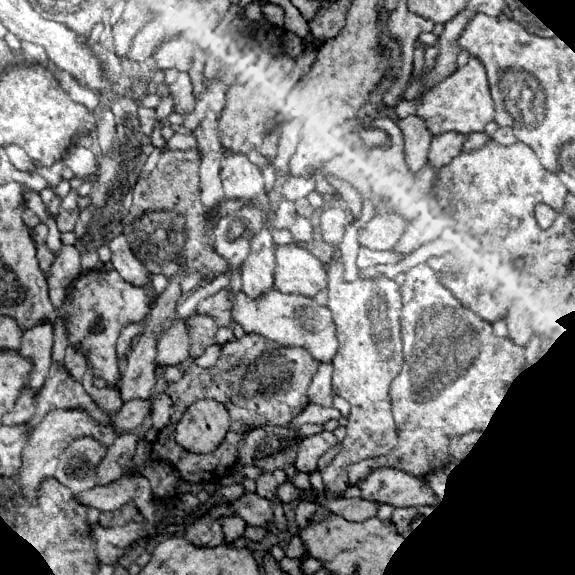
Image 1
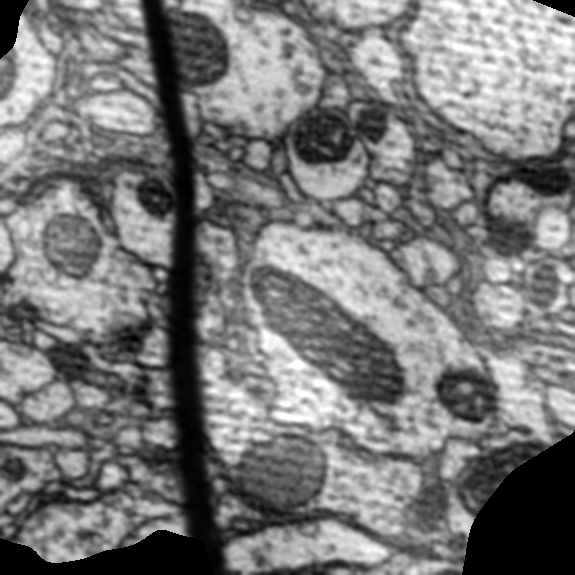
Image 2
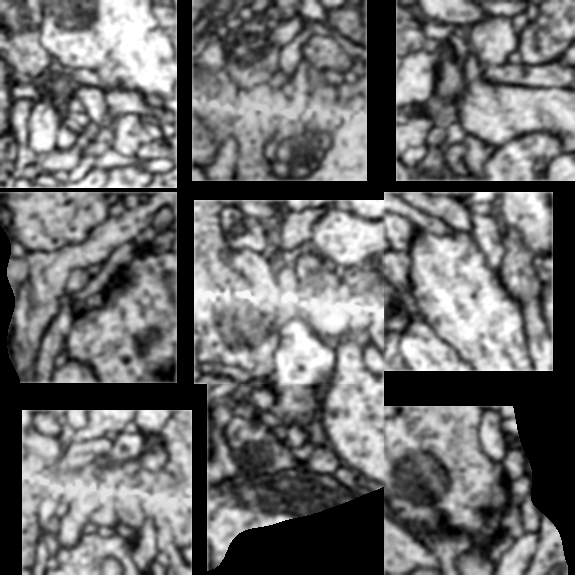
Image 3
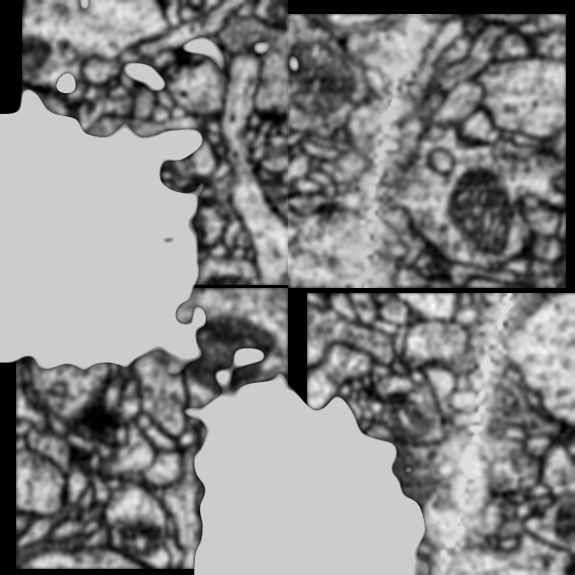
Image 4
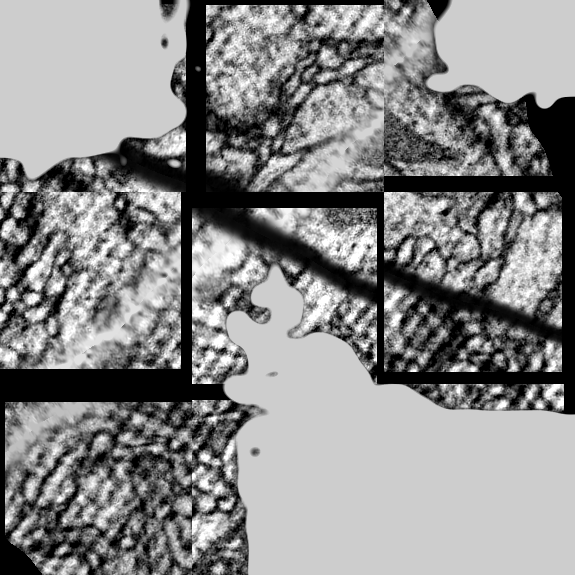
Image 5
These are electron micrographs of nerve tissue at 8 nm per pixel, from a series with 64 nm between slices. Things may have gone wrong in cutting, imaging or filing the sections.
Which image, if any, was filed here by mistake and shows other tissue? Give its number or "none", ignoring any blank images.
2

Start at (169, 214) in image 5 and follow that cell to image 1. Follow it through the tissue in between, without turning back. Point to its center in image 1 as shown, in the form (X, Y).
(348, 68)

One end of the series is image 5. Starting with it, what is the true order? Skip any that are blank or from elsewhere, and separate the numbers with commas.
5, 1, 4, 3

